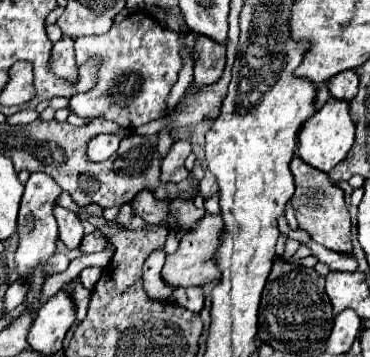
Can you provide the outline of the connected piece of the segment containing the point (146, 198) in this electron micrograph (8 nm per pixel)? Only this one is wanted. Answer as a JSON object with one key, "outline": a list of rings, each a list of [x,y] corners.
{"outline":[[[143,189],[133,201],[129,201],[129,205],[131,205],[133,213],[139,215],[141,219],[145,219],[149,225],[153,225],[153,223],[163,223],[163,225],[167,225],[167,227],[177,229],[175,225],[169,225],[167,219],[165,219],[165,217],[167,217],[167,201],[155,199],[155,197],[151,195],[151,191]]]}

